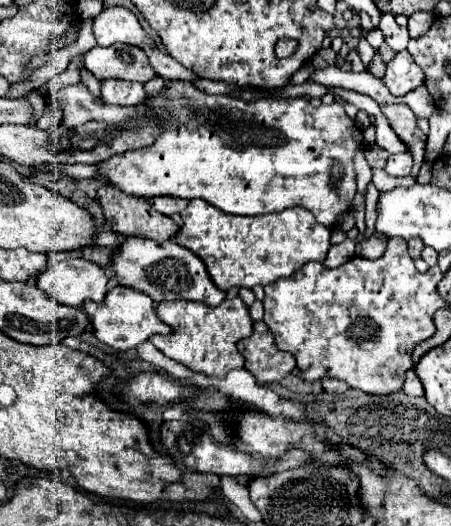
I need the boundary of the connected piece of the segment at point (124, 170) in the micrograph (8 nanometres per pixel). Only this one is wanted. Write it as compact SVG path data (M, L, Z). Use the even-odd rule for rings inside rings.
M172 80L166 82L164 92L158 92L150 104L138 106L112 106L104 104L100 98L94 98L92 92L84 84L74 84L62 88L58 96L54 96L52 104L62 108L62 126L76 128L86 122L106 122L120 124L120 120L132 120L132 116L160 116L162 132L156 136L154 144L148 148L138 148L134 152L124 152L120 156L102 160L94 164L98 168L98 178L118 186L122 192L140 198L156 198L156 196L176 196L184 200L204 198L212 206L220 208L228 214L240 216L258 216L270 212L282 212L292 206L302 206L310 210L316 220L328 228L336 224L336 220L350 210L352 198L356 194L356 174L352 166L352 154L362 146L362 130L356 128L354 120L346 118L344 106L338 102L322 104L320 108L312 108L306 98L260 98L260 100L236 100L232 96L212 96L198 90L192 82ZM176 110L184 110L188 114L186 120L174 116ZM338 160L346 168L346 194L334 194L330 188L330 166Z

